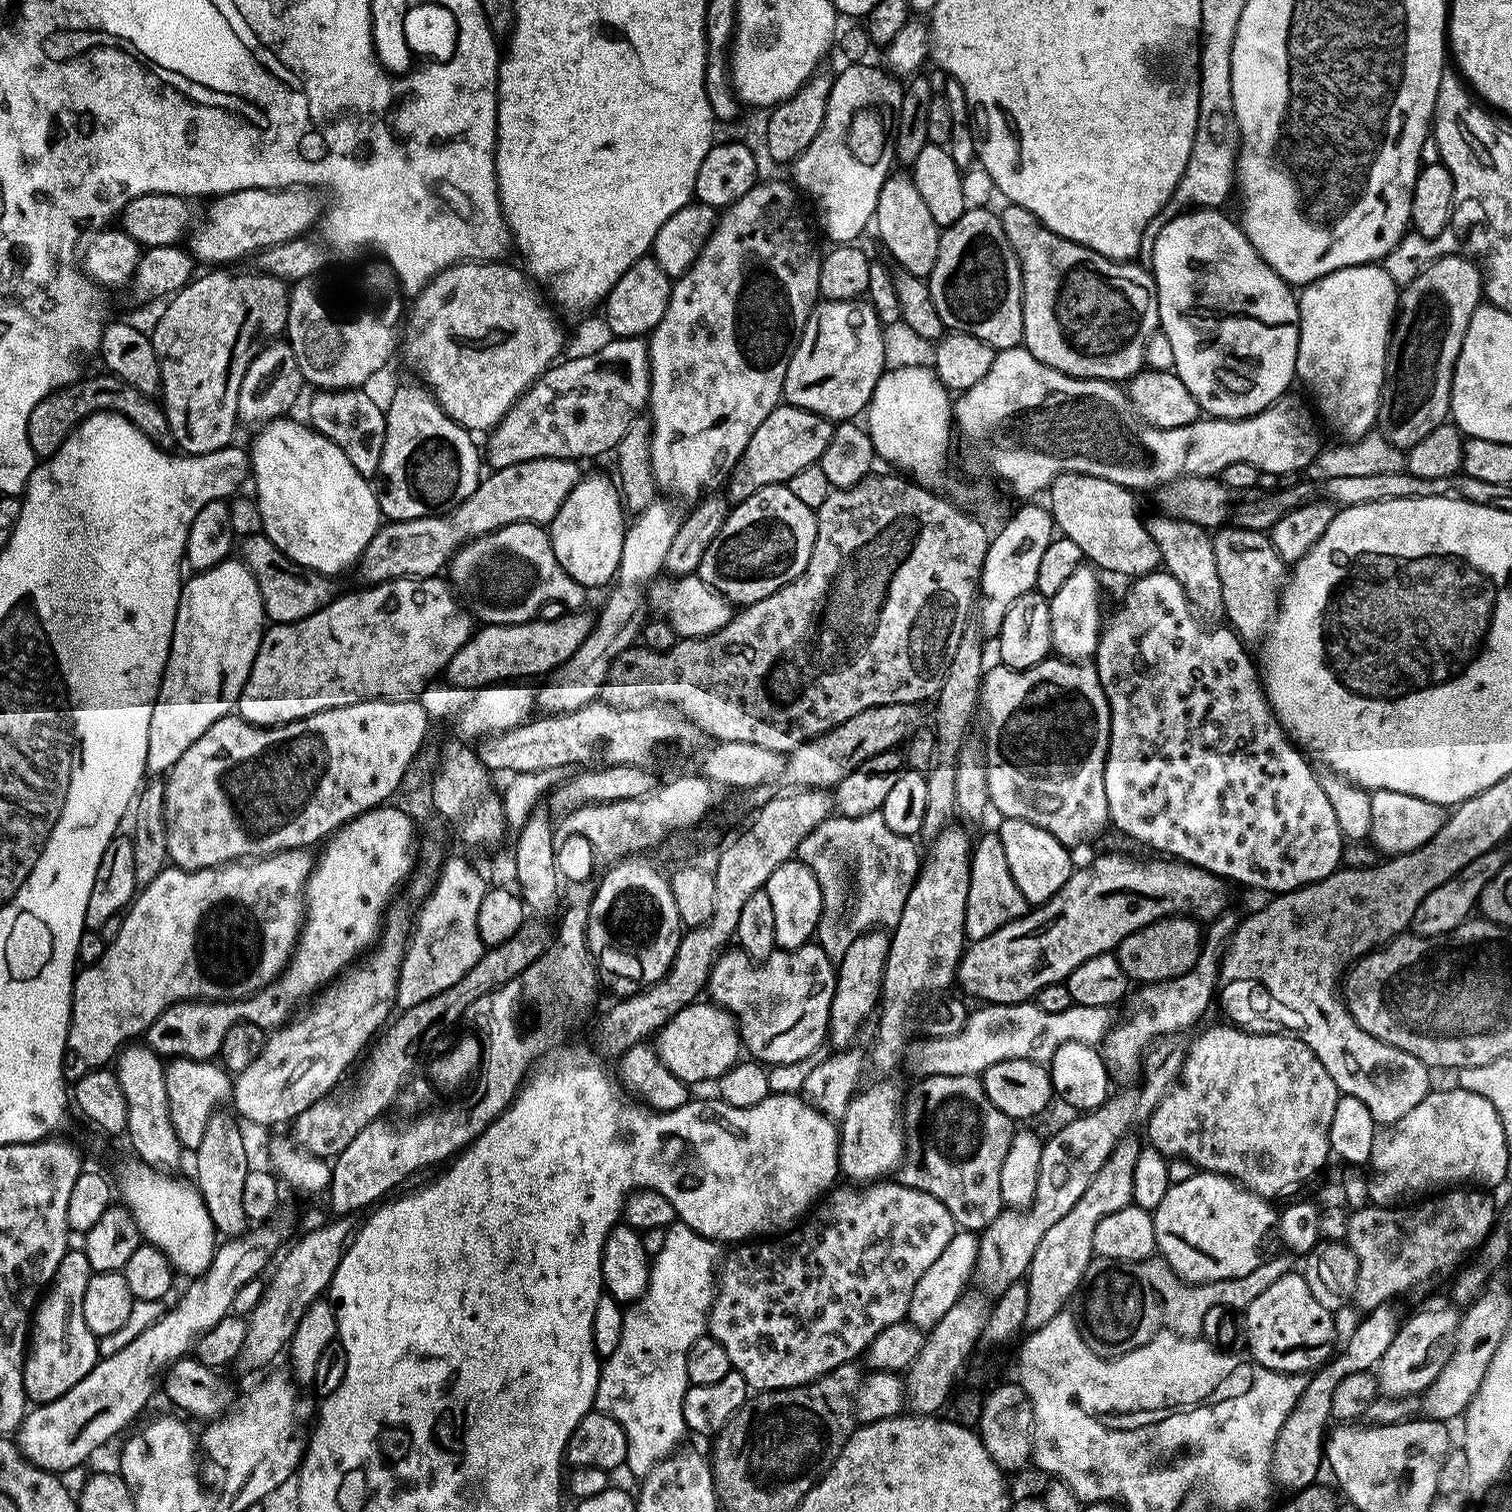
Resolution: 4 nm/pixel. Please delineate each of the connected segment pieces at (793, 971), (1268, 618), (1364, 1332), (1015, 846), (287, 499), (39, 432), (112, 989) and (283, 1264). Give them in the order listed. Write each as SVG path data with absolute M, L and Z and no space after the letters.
M809 942L791 950L773 950L764 960L753 963L739 950L725 950L712 963L706 992L711 1003L725 1008L736 1019L740 1029L740 1043L751 1059L765 1065L787 1066L810 1058L816 1050L825 1047L828 1039L830 1002L834 998L836 969L830 958L816 942Z
M1221 528L1212 536L1212 545L1218 582L1222 582L1224 620L1245 645L1252 646L1255 640L1256 643L1263 641L1276 615L1282 581L1286 576L1285 561L1281 560L1264 532L1249 528Z
M1391 1303L1371 1309L1359 1321L1351 1341L1346 1349L1337 1351L1328 1363L1320 1365L1308 1376L1306 1390L1298 1398L1298 1402L1290 1410L1278 1438L1274 1442L1272 1455L1272 1483L1277 1489L1285 1488L1288 1494L1295 1494L1311 1484L1317 1483L1322 1468L1322 1455L1326 1443L1326 1433L1329 1431L1332 1415L1332 1398L1334 1389L1342 1378L1353 1376L1359 1372L1372 1372L1376 1363L1386 1354L1390 1342L1394 1342L1396 1332L1402 1323L1402 1316L1392 1309Z
M1004 818L999 822L998 831L1002 847L1006 850L1006 862L1010 866L1010 874L1014 874L1018 890L1022 890L1029 905L1046 903L1072 877L1074 863L1072 864L1072 856L1068 853L1071 852L1069 845L1058 842L1058 838L1054 838L1054 834L1042 826L1034 826L1034 822L1026 822L1022 818Z
M281 418L263 425L250 448L250 480L256 483L254 499L258 510L262 510L263 535L267 536L286 558L294 561L299 568L321 572L329 578L336 578L339 572L355 565L360 555L370 546L370 538L379 530L382 517L376 501L377 489L370 485L369 477L358 474L350 458L330 438L307 423Z
M111 374L103 375L104 376L92 376L89 380L87 380L87 378L81 378L77 380L75 384L67 384L65 388L59 388L56 392L52 392L46 398L42 398L42 402L38 402L38 406L34 406L34 410L30 413L30 418L28 419L28 441L37 458L47 458L54 455L58 450L58 446L62 446L62 442L66 442L68 435L70 435L87 416L92 416L96 412L116 412L119 416L124 416L130 420L134 426L138 426L138 430L142 430L142 434L150 437L159 448L165 450L176 448L176 439L170 430L170 422L166 418L163 407L161 407L153 397L134 390L134 386L130 386L128 382L122 382L122 378Z
M290 848L286 852L276 852L272 856L256 858L251 862L233 862L219 868L203 868L197 872L187 872L184 868L169 866L162 870L162 874L158 874L158 878L154 878L154 882L143 885L127 909L122 930L118 930L118 938L105 947L104 957L101 958L100 963L81 967L73 979L72 1017L68 1027L66 1049L67 1071L76 1076L85 1076L94 1068L111 1065L120 1049L133 1038L143 1037L149 1026L171 1004L181 1004L183 1000L246 1000L256 992L261 992L270 982L277 980L287 966L288 959L292 957L292 951L296 949L296 942L300 938L300 930L306 915L304 884L312 872L313 863L314 856L309 849Z
M336 1218L321 1229L306 1232L284 1257L279 1257L280 1265L272 1281L269 1279L265 1283L264 1296L250 1315L246 1342L234 1361L235 1367L240 1367L244 1372L264 1368L283 1348L285 1351L289 1347L302 1314L306 1314L308 1307L327 1293L334 1270L344 1257L345 1247L354 1232L353 1225L348 1225L344 1220L347 1219Z

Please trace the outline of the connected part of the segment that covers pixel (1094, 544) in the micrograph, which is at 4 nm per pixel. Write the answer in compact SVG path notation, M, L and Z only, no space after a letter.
M1067 472L1054 480L1048 495L1046 502L1053 525L1065 539L1077 543L1085 559L1097 569L1122 574L1127 578L1147 576L1159 569L1161 552L1148 532L1135 498L1137 495L1131 489L1109 479Z

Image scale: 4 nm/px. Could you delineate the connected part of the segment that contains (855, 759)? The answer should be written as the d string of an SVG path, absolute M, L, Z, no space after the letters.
M883 704L862 710L862 714L854 714L854 718L815 736L805 744L799 744L794 751L787 753L783 779L788 779L792 783L789 785L797 789L835 789L842 782L842 778L862 766L866 758L899 749L915 732L921 731L923 724L920 723L924 716L920 710L920 704Z

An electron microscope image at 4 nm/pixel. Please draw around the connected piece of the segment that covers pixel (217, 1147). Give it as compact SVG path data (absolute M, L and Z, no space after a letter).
M217 1110L210 1118L210 1122L206 1122L206 1134L202 1134L202 1142L194 1150L196 1156L194 1183L206 1202L206 1210L210 1210L210 1218L217 1233L221 1237L229 1238L242 1236L250 1228L246 1209L242 1206L242 1189L246 1183L250 1161L248 1148L244 1145L244 1136L236 1125L237 1117L231 1111L228 1111L229 1113L224 1111L228 1110Z

